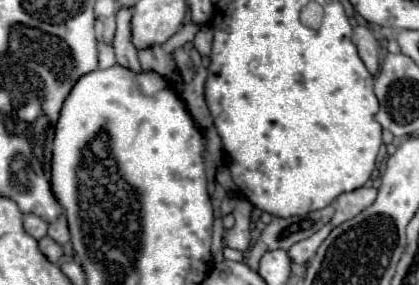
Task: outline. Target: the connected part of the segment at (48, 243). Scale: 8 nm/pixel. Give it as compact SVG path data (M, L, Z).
M43 237L43 239L39 241L39 249L45 253L45 257L47 257L51 263L57 263L57 259L61 259L61 255L63 255L63 247L61 247L57 241L49 239L49 237Z

